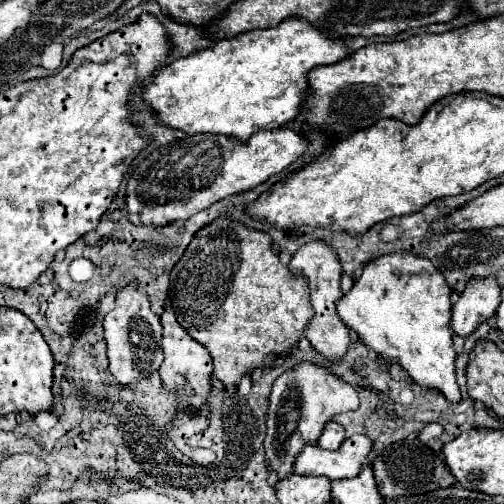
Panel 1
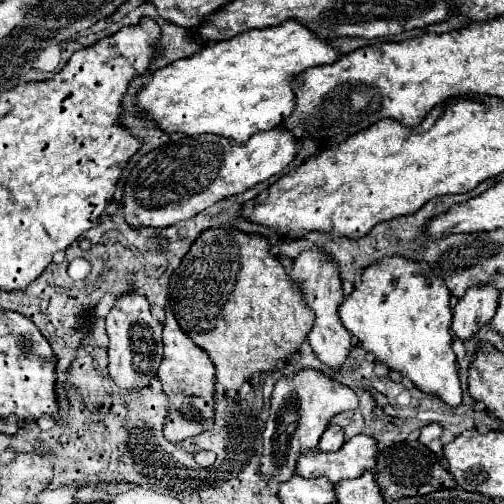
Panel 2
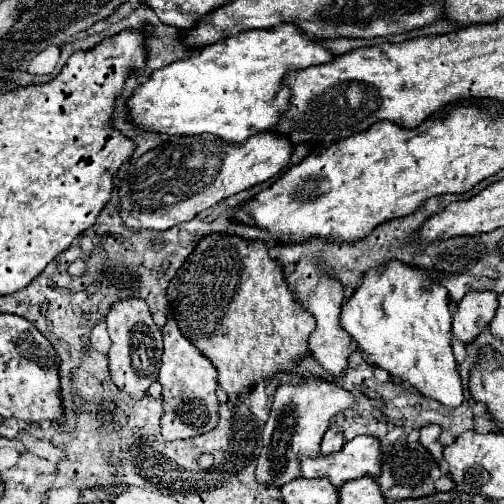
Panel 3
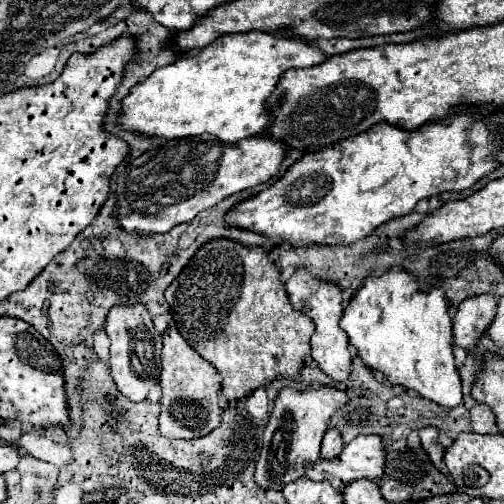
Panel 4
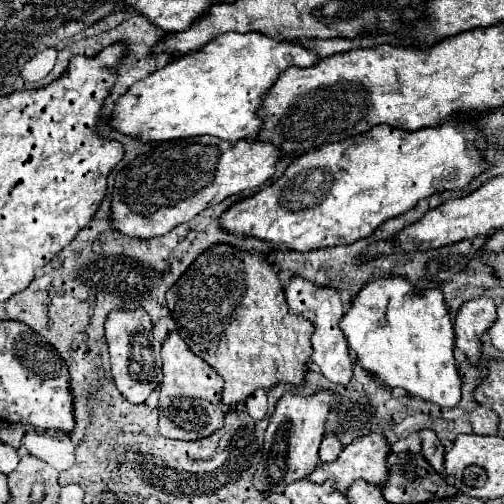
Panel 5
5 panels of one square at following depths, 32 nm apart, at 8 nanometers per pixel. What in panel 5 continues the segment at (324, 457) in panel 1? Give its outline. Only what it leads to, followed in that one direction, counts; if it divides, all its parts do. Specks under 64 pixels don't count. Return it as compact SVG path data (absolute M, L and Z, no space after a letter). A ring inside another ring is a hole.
M368 434L368 436L362 436L362 438L354 440L352 444L348 444L332 464L320 464L316 468L316 472L312 472L312 476L308 476L308 478L316 484L324 484L330 480L340 492L346 492L350 488L350 484L360 478L368 480L370 484L384 486L388 480L388 472L390 472L388 454L390 454L390 444L386 442L384 434Z

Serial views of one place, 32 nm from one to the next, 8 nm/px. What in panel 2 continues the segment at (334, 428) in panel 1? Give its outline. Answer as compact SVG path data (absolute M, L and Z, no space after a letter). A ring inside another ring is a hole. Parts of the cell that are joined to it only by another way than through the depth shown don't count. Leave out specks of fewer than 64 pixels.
M332 424L332 426L324 432L318 448L320 448L322 452L336 452L336 450L342 448L342 444L344 444L344 432L342 432L338 426Z

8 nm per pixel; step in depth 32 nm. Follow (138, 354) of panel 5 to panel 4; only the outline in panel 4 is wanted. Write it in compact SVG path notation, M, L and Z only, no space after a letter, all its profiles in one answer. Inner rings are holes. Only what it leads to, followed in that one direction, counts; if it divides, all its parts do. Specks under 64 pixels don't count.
M142 304L134 306L116 306L108 312L106 316L106 334L110 338L110 374L118 386L118 390L128 396L132 402L142 402L150 388L160 382L160 350L162 350L162 340L154 334L154 324L152 318L148 316L148 310Z

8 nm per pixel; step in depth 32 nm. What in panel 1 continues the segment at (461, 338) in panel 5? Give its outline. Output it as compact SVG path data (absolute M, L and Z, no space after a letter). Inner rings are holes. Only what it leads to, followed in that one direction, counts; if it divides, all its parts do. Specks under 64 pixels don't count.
M490 276L484 280L472 280L460 294L460 300L452 308L452 330L466 338L482 322L488 322L500 304L500 286Z

